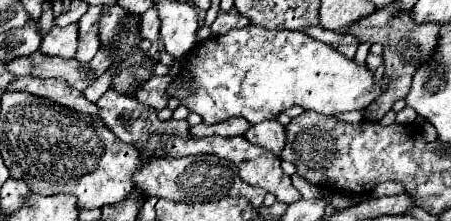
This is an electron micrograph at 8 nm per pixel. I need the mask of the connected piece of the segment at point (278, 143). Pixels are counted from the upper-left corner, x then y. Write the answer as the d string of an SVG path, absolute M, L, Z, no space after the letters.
M275 118L255 124L245 132L245 138L249 142L255 142L259 146L265 146L267 150L271 150L273 154L279 156L279 152L285 146L285 128L283 124L279 124Z

